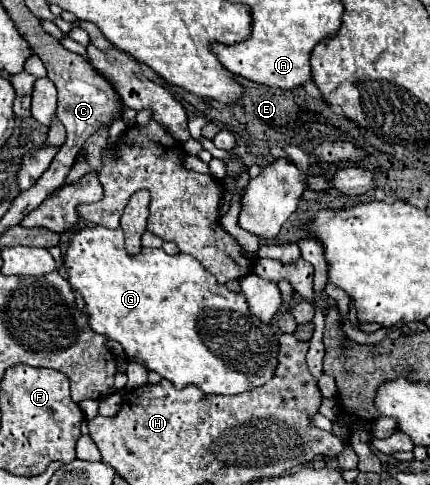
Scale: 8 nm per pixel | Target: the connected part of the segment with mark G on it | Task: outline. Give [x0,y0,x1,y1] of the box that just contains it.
[62,226,278,394]

